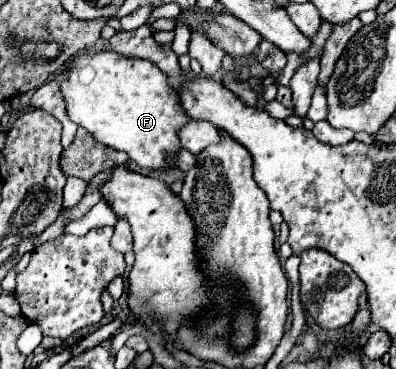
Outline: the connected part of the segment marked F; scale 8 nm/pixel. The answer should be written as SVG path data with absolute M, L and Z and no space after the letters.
M86 51L64 65L62 73L66 77L60 83L60 93L70 121L84 127L98 143L128 153L144 169L168 167L166 153L174 155L180 145L190 153L200 153L200 149L220 141L218 129L208 121L188 119L184 115L176 89L168 85L168 75L160 73L146 59L126 57L114 51Z

